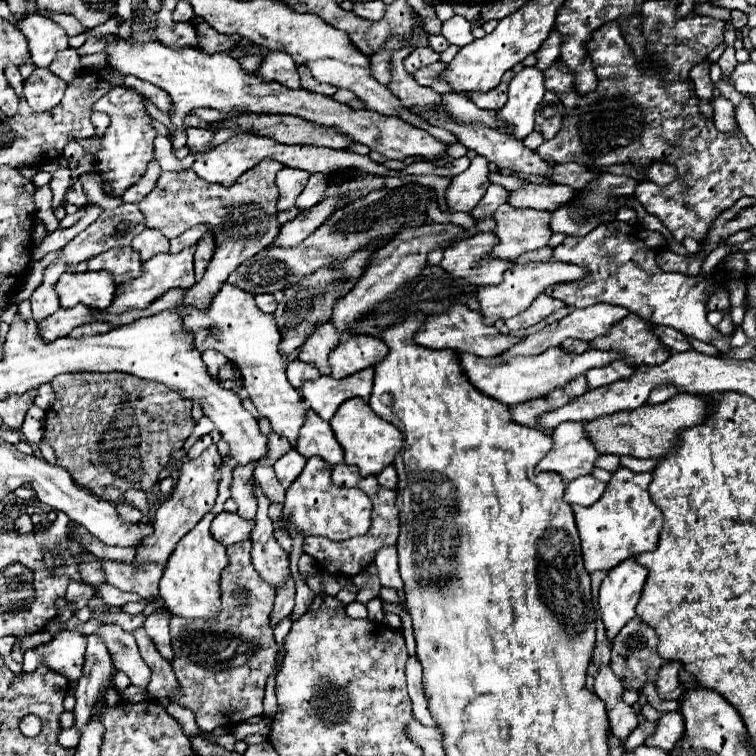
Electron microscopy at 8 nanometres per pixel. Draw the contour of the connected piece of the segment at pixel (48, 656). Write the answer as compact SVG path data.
M63 630L49 644L25 650L23 672L33 672L39 664L47 664L51 670L69 678L69 682L77 682L85 662L85 642L87 638L83 634Z

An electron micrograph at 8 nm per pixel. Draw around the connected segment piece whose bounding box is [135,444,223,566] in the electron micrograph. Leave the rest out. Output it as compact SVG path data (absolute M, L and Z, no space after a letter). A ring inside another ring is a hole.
M209 446L199 458L195 460L187 460L181 464L179 470L179 480L175 484L175 492L169 496L167 502L163 502L157 512L155 512L155 520L153 520L153 528L155 532L151 536L145 538L143 546L137 548L137 564L143 562L155 562L159 566L165 566L169 554L173 552L173 546L177 546L177 542L213 508L215 498L217 498L217 480L215 480L215 472L221 466L221 456L217 452L217 446Z

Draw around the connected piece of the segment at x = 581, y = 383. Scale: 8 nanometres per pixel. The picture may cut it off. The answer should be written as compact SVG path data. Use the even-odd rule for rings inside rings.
M583 376L573 378L573 380L565 386L565 394L567 394L569 398L577 398L577 396L581 396L581 394L585 394L585 392L587 392L587 380L585 380Z

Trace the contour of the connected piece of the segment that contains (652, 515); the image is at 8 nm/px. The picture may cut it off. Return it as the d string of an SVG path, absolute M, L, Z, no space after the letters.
M621 466L617 472L613 472L607 490L599 502L595 502L589 508L573 506L587 572L611 570L631 556L651 552L657 548L659 532L663 526L663 514L649 498L647 492L649 484L651 484L649 472L637 474Z

